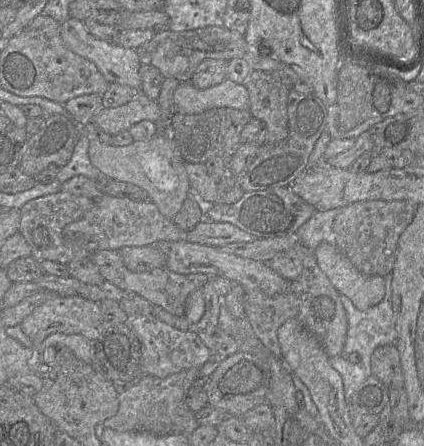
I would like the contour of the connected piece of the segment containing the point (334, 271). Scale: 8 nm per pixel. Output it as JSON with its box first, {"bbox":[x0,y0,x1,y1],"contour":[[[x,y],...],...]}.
{"bbox":[313,242,384,311],"contour":[[[323,242],[313,253],[331,284],[357,309],[365,311],[384,298],[384,278],[360,273],[336,246]]]}

